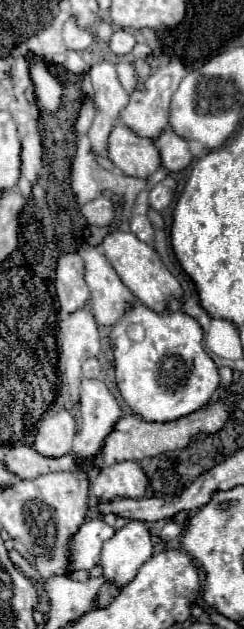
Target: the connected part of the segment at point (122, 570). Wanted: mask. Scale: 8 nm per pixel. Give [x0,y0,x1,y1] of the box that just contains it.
[100,520,152,588]

